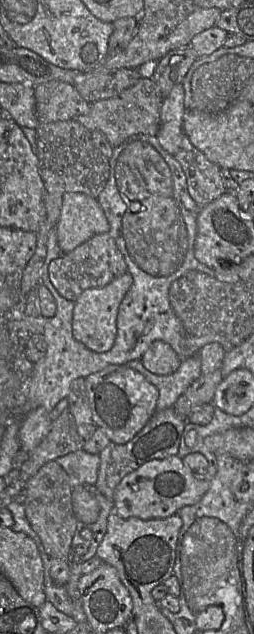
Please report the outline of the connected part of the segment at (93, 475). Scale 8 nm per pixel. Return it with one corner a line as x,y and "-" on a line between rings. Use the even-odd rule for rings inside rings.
80,449
58,457
55,461
66,471
73,488
78,485
95,485
100,466
99,454
90,454

